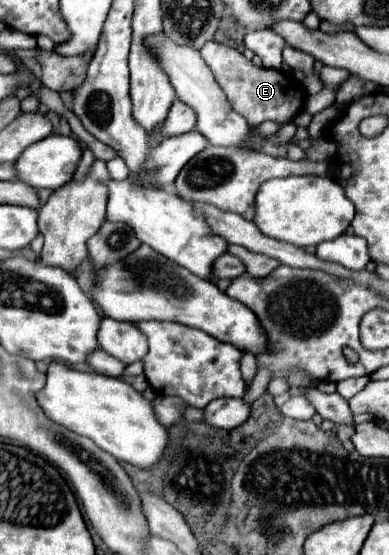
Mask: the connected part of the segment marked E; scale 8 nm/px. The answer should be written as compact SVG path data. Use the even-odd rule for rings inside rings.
M211 40L201 48L201 56L205 58L205 64L211 68L221 90L225 92L231 108L237 114L241 114L251 128L259 126L265 120L271 120L283 126L291 122L299 114L301 106L305 104L307 92L301 84L295 82L291 74L285 74L273 68L257 68L251 60L247 60L235 48L229 48Z

